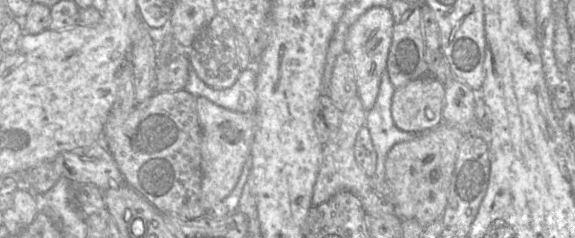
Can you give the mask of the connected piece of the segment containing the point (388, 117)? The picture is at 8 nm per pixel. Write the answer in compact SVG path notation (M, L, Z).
M384 71L375 104L366 113L365 126L369 129L377 154L375 177L378 179L386 179L385 161L390 149L397 143L412 140L419 135L419 133L401 131L395 125L391 113L395 90L388 73Z

